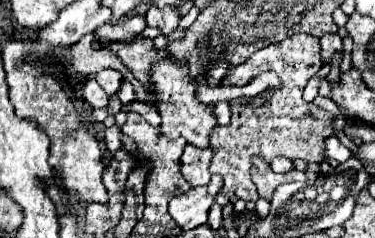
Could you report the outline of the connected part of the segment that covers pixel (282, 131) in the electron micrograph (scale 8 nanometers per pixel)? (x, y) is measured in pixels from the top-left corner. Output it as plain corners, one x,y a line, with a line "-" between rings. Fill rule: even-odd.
293,34
281,42
275,42
275,44
269,44
265,48
261,48
259,52
251,54
251,58
235,68
231,68
225,78
223,78
223,86
229,86
229,84
237,84
237,86
243,86
247,84
253,76
265,72
265,70
273,70
279,74
279,80
281,80
281,94
279,96
271,96
267,98
267,102
259,108
249,108
249,106
243,106
243,102
247,98
239,98
239,100
231,100
231,122
227,126
217,126
213,132
211,132
211,148
213,148
213,158
211,158
211,174
221,174
223,176
223,188
221,192
217,194
217,204
219,206
225,206
227,202
233,202
237,198
243,198
243,200
255,200
257,196
257,190
255,190
255,184
251,180
251,158
257,156
265,162
271,162
273,158
277,156
283,156
283,158
303,158
303,160
309,160
309,162
321,162
325,158
323,154
323,140
327,136
333,134
333,114
315,106
313,102
305,102
303,100
303,88
307,86
307,82
321,70
323,66
323,60
321,60
321,46
319,46
319,38
315,36
309,36
309,34

